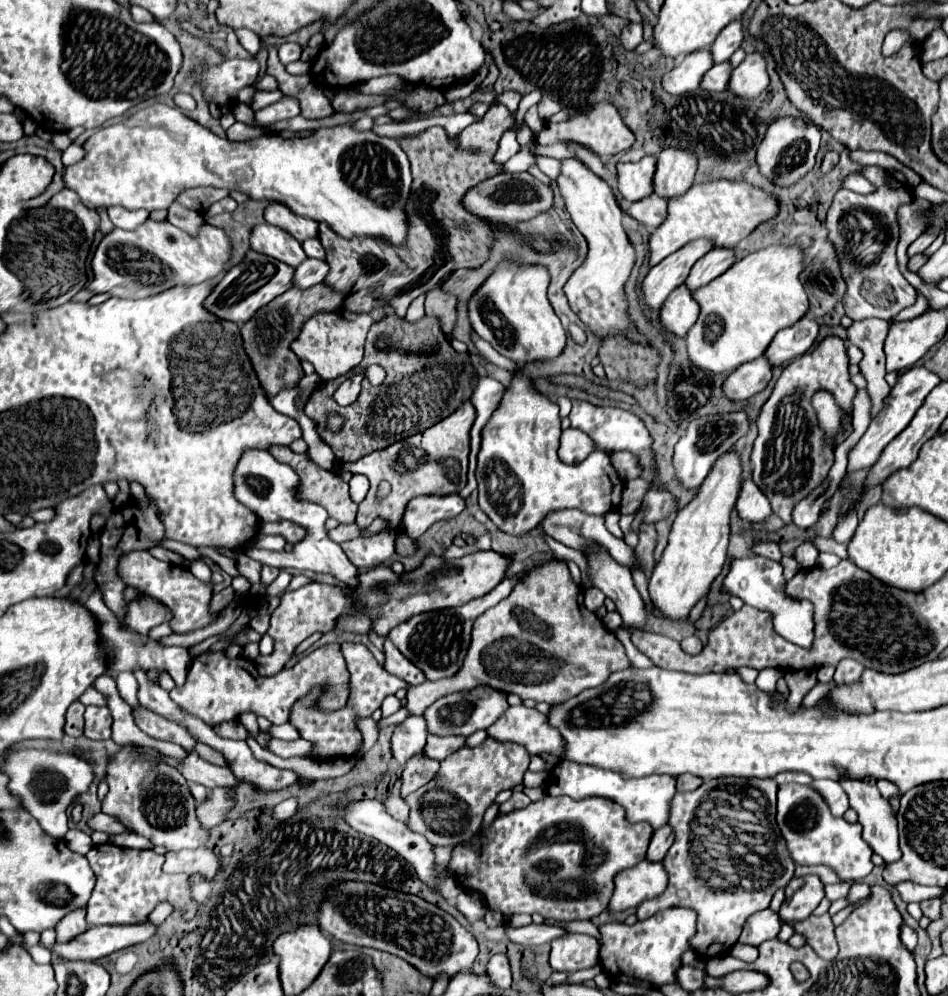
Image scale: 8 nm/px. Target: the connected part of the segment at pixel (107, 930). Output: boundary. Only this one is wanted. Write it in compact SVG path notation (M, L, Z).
M146 919L144 923L134 923L134 925L90 927L84 935L78 935L74 941L70 941L66 945L56 943L52 947L52 953L60 955L64 959L96 961L114 951L132 947L136 943L150 939L156 933L156 929L158 927L150 919Z

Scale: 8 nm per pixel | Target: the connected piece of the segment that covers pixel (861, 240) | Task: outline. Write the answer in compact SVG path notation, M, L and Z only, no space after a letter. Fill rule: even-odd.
M862 167L860 175L864 175L874 187L874 193L868 195L858 195L854 191L848 189L840 189L834 195L834 201L828 209L828 239L832 241L838 259L840 259L840 269L842 269L842 277L848 285L848 291L844 295L844 309L846 315L854 321L858 319L868 319L868 317L880 317L880 319L892 319L894 315L898 315L904 307L912 305L916 301L916 291L914 287L902 277L900 269L898 269L898 261L896 261L896 247L898 247L898 239L900 239L900 225L898 225L898 217L896 211L900 205L904 203L912 203L914 195L910 191L910 187L898 187L894 189L888 183L888 173L882 167ZM860 291L878 291L880 297L892 293L894 301L890 301L888 305L872 305Z

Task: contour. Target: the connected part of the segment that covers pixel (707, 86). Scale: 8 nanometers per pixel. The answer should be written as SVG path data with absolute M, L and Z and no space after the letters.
M720 63L720 65L714 65L704 77L702 77L702 83L700 83L700 89L702 91L724 91L726 85L728 85L728 79L730 79L730 63Z

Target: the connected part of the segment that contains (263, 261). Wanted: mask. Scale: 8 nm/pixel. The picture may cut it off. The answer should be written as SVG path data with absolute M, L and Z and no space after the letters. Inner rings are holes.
M248 251L244 261L226 271L222 281L212 289L212 293L204 299L204 309L216 315L218 319L224 321L234 321L234 323L246 323L262 305L270 303L274 297L282 295L292 287L292 273L294 269L288 267L282 261L276 261L272 257L260 255L256 251Z

